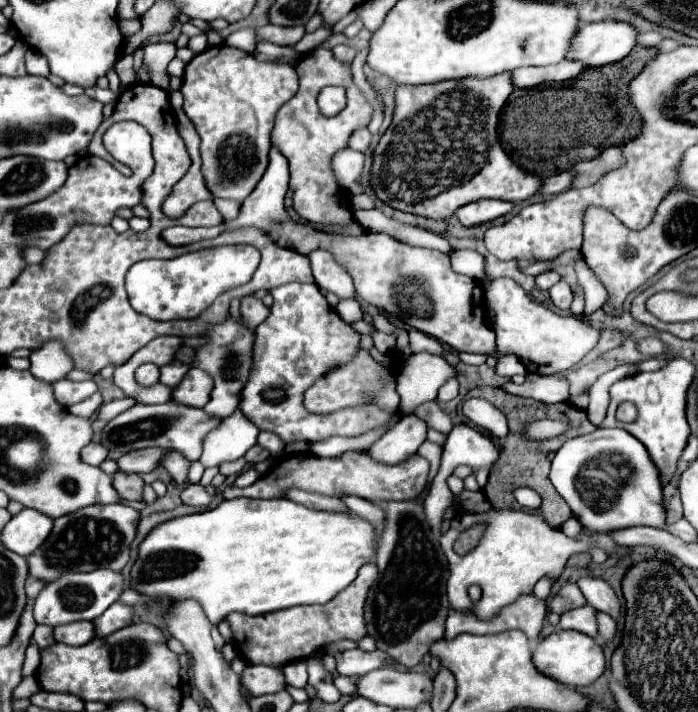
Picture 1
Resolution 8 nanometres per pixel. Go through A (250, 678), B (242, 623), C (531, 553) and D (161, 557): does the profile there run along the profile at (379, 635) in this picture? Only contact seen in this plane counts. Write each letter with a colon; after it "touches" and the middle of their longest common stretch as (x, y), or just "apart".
A: apart
B: touches (364, 610)
C: touches (448, 569)
D: touches (374, 550)

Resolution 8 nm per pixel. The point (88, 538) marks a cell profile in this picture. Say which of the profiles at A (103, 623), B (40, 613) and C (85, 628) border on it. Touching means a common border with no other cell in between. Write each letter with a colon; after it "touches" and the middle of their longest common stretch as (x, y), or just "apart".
A: apart
B: touches (84, 571)
C: apart

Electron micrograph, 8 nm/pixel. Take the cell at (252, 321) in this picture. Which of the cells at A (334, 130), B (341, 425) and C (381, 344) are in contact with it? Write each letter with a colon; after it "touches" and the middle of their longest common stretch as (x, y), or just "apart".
A: apart
B: touches (263, 320)
C: apart

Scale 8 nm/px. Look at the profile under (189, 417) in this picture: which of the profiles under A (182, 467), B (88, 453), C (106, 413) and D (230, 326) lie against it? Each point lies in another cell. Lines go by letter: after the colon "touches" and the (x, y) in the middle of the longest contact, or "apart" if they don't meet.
A: touches (181, 453)
B: touches (105, 447)
C: touches (121, 412)
D: touches (212, 414)

